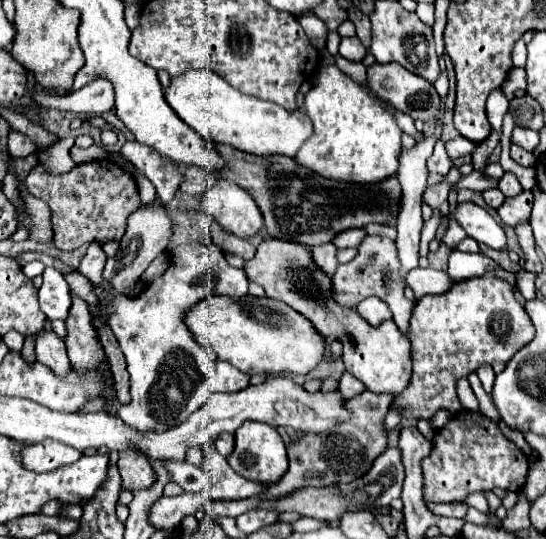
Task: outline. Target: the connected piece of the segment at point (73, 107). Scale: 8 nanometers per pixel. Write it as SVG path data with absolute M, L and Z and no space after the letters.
M96 78L94 82L86 84L84 88L76 90L68 96L40 96L38 92L32 92L30 98L36 104L46 106L46 108L70 110L76 114L92 114L92 116L100 116L114 108L112 84L104 78Z

